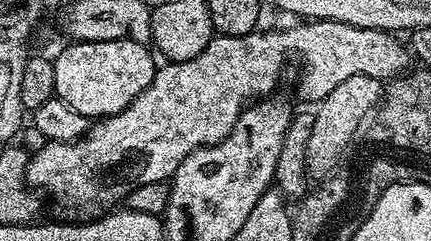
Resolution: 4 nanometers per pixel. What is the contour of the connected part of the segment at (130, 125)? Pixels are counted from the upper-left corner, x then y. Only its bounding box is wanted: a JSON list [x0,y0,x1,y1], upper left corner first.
[26,19,412,219]

